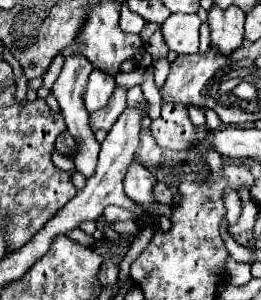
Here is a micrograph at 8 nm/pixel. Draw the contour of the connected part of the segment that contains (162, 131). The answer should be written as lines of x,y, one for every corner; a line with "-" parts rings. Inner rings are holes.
164,104
162,116
158,120
152,120
152,136
154,140
168,150
190,150
192,144
200,150
200,144
196,140
194,126
188,118
188,112
180,104

